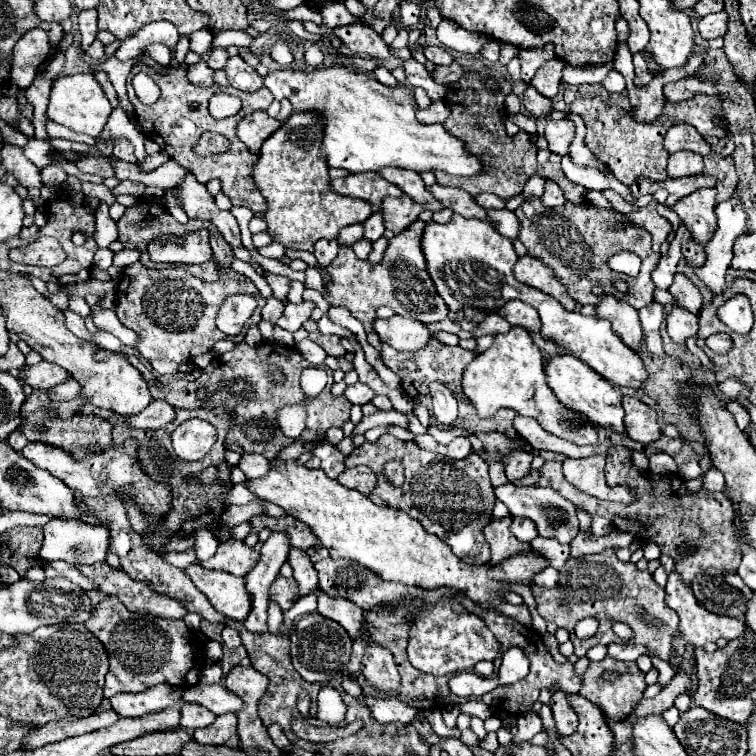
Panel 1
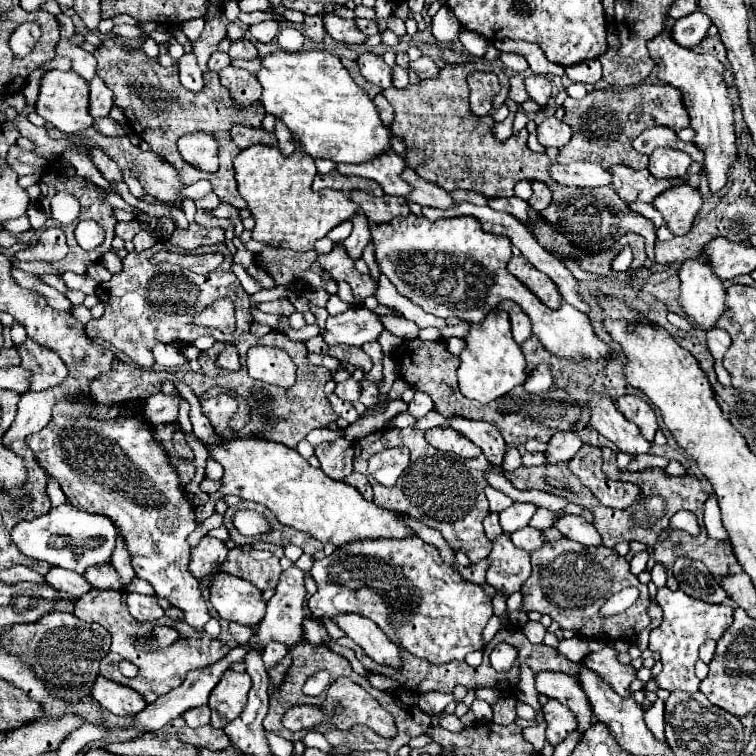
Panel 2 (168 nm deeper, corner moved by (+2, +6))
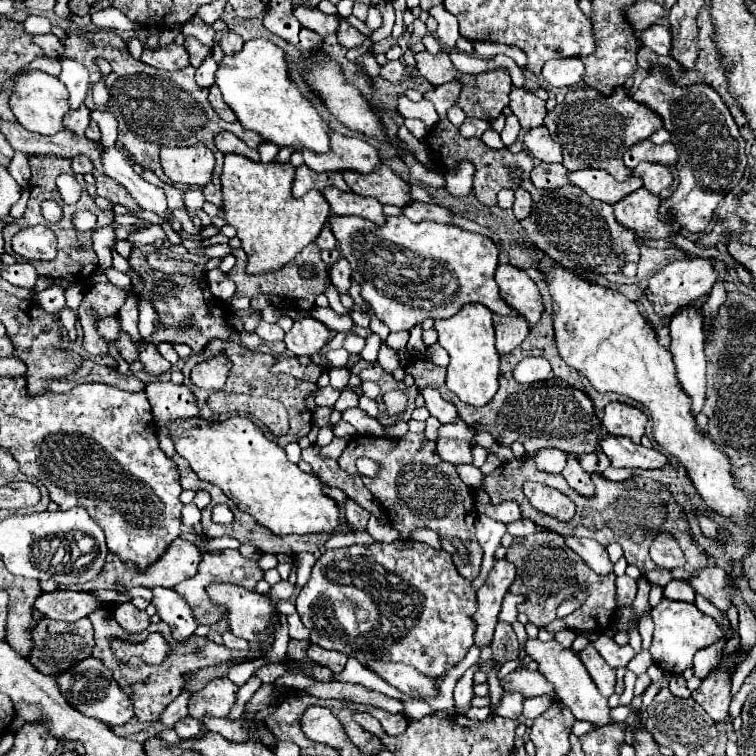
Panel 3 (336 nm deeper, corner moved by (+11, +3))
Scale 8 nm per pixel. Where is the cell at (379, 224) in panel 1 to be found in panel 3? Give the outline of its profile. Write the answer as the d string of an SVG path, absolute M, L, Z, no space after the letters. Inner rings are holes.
M341 257L333 267L331 267L331 283L335 285L337 293L343 295L349 291L351 287L351 275L349 275L349 263L345 261L345 257Z

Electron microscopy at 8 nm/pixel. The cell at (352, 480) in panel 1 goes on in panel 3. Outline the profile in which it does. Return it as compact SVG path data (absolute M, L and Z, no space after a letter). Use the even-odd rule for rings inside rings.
M347 499L347 503L345 503L345 515L347 515L349 527L353 529L353 533L359 533L359 531L365 531L371 513L365 511L363 507L359 507L353 499Z

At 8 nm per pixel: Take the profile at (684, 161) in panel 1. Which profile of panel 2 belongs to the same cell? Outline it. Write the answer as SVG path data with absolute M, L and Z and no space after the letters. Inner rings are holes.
M658 148L650 154L650 174L656 178L684 178L692 158L674 148Z

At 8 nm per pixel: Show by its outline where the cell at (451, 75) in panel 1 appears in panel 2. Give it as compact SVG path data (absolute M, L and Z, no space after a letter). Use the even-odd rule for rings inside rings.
M422 56L422 58L418 58L418 60L414 60L414 62L410 62L410 66L412 66L412 70L424 80L424 78L436 78L438 74L440 74L440 66L432 60L432 58L428 58L428 56Z

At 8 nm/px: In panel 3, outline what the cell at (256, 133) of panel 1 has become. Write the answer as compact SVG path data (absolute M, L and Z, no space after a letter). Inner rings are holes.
M223 131L215 137L215 147L221 151L221 153L235 153L235 155L243 155L251 161L259 161L259 151L257 149L251 149L247 147L239 137L235 137L233 133L229 131Z

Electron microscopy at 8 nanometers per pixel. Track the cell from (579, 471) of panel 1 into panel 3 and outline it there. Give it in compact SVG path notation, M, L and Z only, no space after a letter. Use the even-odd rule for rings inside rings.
M569 455L569 461L567 461L567 467L563 471L563 477L565 481L569 483L571 489L575 489L579 495L583 497L593 497L593 491L595 491L595 485L591 481L591 475L587 471L583 471L583 467L579 465L577 457L575 455Z

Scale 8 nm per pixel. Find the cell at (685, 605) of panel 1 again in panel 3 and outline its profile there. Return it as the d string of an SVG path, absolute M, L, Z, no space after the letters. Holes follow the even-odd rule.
M663 599L653 611L653 643L651 643L651 655L655 659L655 663L665 671L665 673L675 673L681 675L685 669L691 669L691 661L693 655L703 649L713 645L715 641L727 637L727 631L709 615L703 615L693 603L685 603L685 601L669 601Z

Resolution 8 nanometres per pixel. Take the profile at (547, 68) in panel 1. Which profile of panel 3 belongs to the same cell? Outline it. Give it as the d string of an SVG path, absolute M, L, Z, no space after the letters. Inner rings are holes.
M525 87L523 89L513 89L511 91L511 103L509 103L513 115L519 119L523 129L533 129L543 125L543 117L547 115L545 101L529 93Z

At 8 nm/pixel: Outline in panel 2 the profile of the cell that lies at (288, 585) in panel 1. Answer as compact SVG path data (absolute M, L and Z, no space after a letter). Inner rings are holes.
M230 550L226 562L220 568L222 572L228 572L232 576L238 576L242 580L252 582L254 586L258 586L260 590L268 590L268 588L276 588L282 568L278 564L278 558L268 558L268 560L254 560L248 556L248 552L242 550Z

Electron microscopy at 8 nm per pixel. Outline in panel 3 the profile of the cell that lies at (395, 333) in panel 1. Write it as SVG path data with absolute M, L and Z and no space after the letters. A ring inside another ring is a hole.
M301 319L295 321L291 331L285 333L285 345L295 355L313 355L317 353L329 337L329 329L321 325L317 319Z

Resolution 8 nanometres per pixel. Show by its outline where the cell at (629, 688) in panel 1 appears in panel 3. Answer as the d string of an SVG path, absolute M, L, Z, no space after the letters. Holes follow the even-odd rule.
M587 645L585 649L581 649L579 651L579 659L587 667L593 683L599 689L599 693L603 697L611 697L613 695L613 689L615 689L615 671L603 661L603 657L595 651L595 647L593 645Z

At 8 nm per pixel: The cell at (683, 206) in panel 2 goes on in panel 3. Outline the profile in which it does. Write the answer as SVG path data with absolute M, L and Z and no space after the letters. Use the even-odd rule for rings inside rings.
M637 189L613 205L619 225L631 229L637 239L663 239L675 231L675 225L657 217L659 197L651 197L647 189Z

